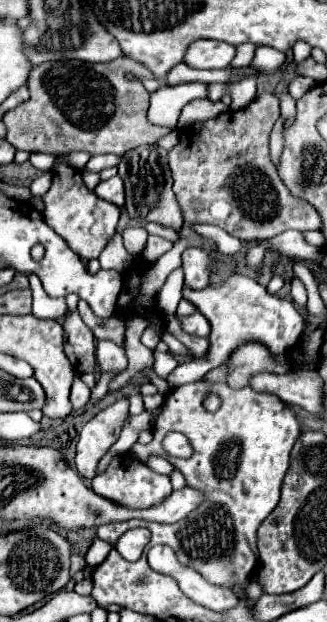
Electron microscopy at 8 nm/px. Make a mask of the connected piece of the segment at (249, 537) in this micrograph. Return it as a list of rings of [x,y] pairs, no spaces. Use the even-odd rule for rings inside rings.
[[[193,382],[193,384],[183,384],[179,388],[173,388],[167,394],[167,400],[161,408],[161,412],[155,418],[155,426],[153,426],[153,440],[147,445],[136,443],[131,446],[129,453],[133,459],[142,463],[146,462],[146,458],[150,454],[166,458],[173,464],[179,466],[179,470],[183,472],[187,486],[202,490],[207,494],[207,500],[191,512],[189,518],[183,518],[175,524],[159,524],[159,522],[145,522],[145,520],[127,520],[127,522],[111,522],[105,526],[97,528],[97,536],[105,542],[109,542],[111,546],[117,544],[119,536],[125,530],[143,526],[151,530],[151,542],[153,544],[167,544],[177,552],[179,562],[189,564],[191,568],[195,568],[199,574],[203,574],[211,584],[223,584],[223,586],[235,586],[235,584],[243,584],[251,578],[255,566],[257,566],[257,530],[259,524],[273,512],[273,508],[279,502],[279,494],[281,494],[281,482],[283,476],[289,468],[289,454],[301,434],[301,424],[297,420],[297,414],[293,410],[287,408],[287,404],[283,400],[277,400],[279,396],[275,394],[267,394],[267,392],[255,392],[253,388],[245,386],[245,388],[229,388],[225,382]],[[209,392],[217,392],[223,398],[223,406],[217,412],[207,412],[203,408],[203,398]],[[167,432],[183,432],[193,446],[193,456],[183,460],[183,458],[171,458],[168,456],[161,440],[165,438]],[[165,528],[215,528],[221,532],[165,532]]]

